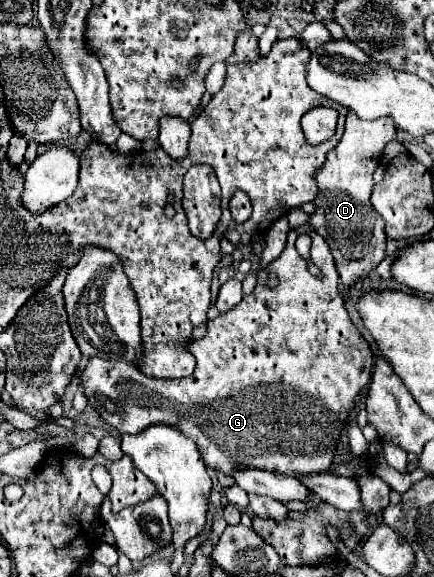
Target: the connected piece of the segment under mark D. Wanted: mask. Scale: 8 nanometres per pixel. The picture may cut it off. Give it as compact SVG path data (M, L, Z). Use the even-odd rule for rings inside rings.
M349 112L341 142L331 152L327 152L323 168L319 168L319 172L315 174L319 192L313 200L315 212L311 214L307 224L327 240L345 292L349 292L349 288L359 280L367 278L369 272L385 258L387 238L383 232L383 218L379 216L379 212L375 212L375 208L371 208L369 194L373 188L373 172L381 162L383 148L395 136L397 124L389 116L369 122L355 118L355 112ZM337 158L341 158L341 166Z

